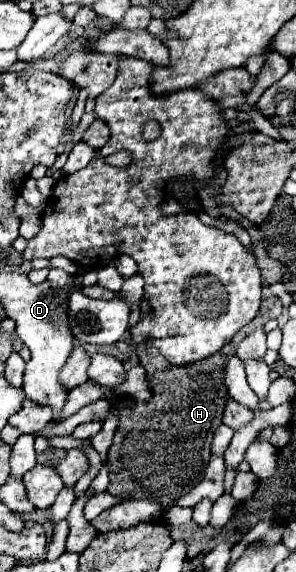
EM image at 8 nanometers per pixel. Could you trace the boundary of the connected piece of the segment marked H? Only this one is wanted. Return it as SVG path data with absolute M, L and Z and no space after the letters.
M265 293L259 315L229 341L229 353L215 353L203 359L199 375L197 365L189 365L181 367L171 377L171 369L175 367L169 365L167 371L155 371L149 375L153 395L145 405L119 405L117 399L119 427L107 455L111 481L107 493L119 497L121 501L157 501L161 503L161 513L167 513L181 495L189 493L197 483L201 483L211 459L211 439L215 429L221 425L227 399L221 369L247 333L275 317L279 317L279 301L275 295Z

